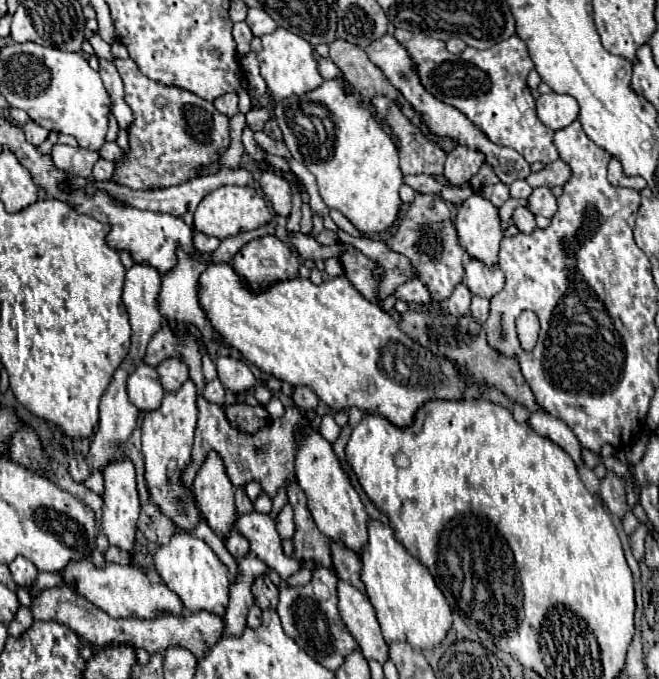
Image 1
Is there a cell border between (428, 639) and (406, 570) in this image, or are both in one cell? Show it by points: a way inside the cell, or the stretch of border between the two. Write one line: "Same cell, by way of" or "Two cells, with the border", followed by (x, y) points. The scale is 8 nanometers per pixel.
Same cell, by way of (400, 605)

